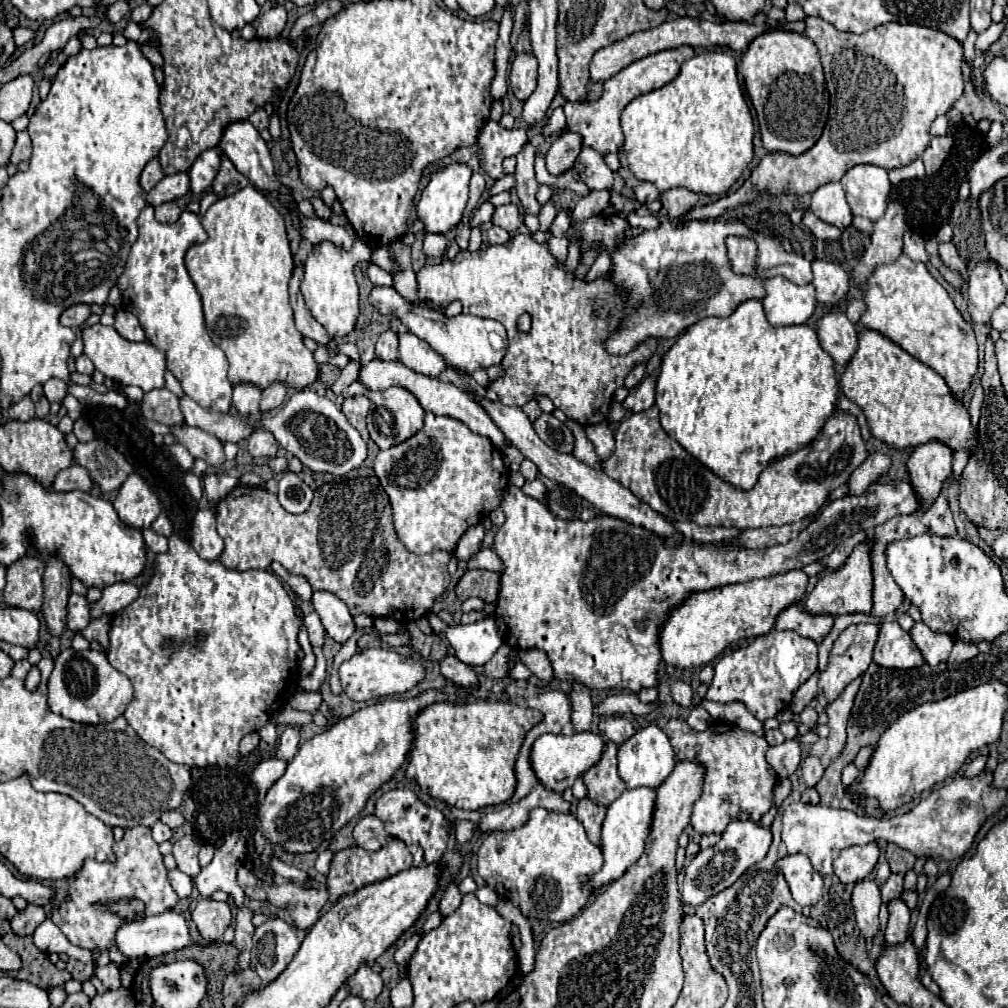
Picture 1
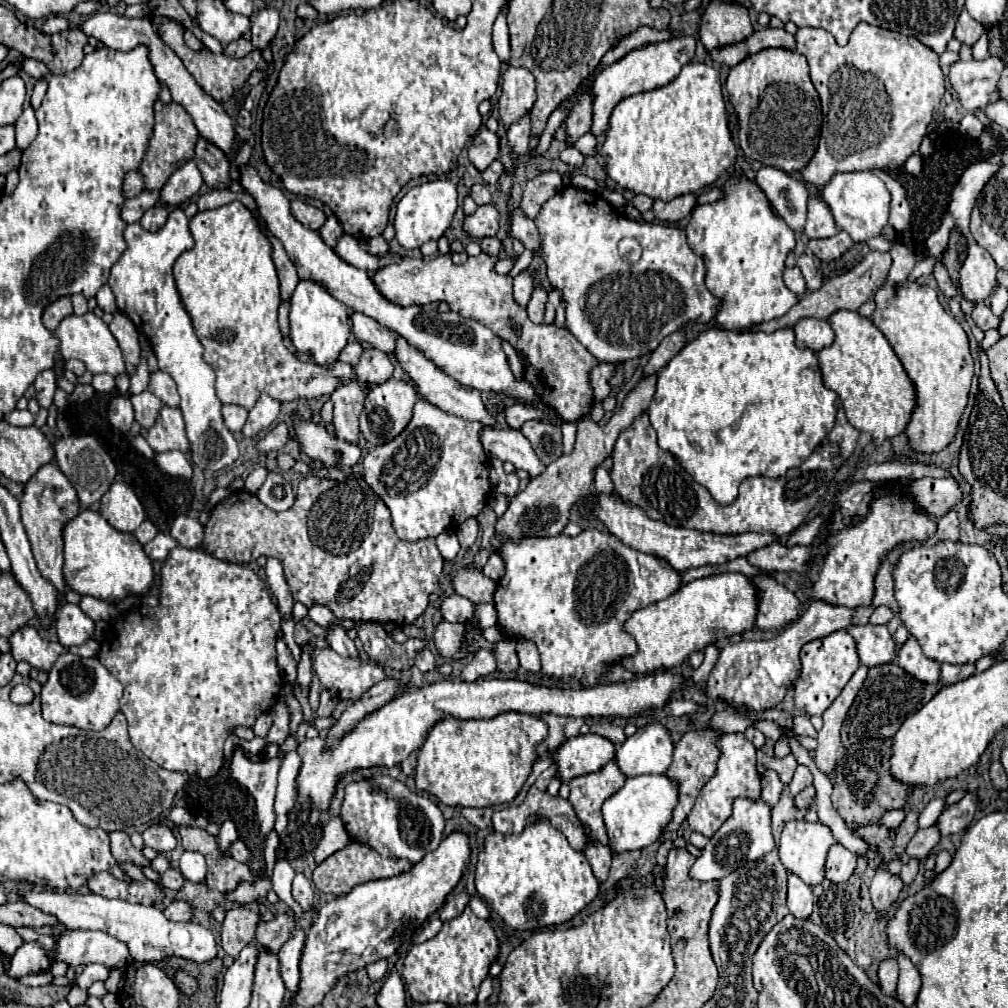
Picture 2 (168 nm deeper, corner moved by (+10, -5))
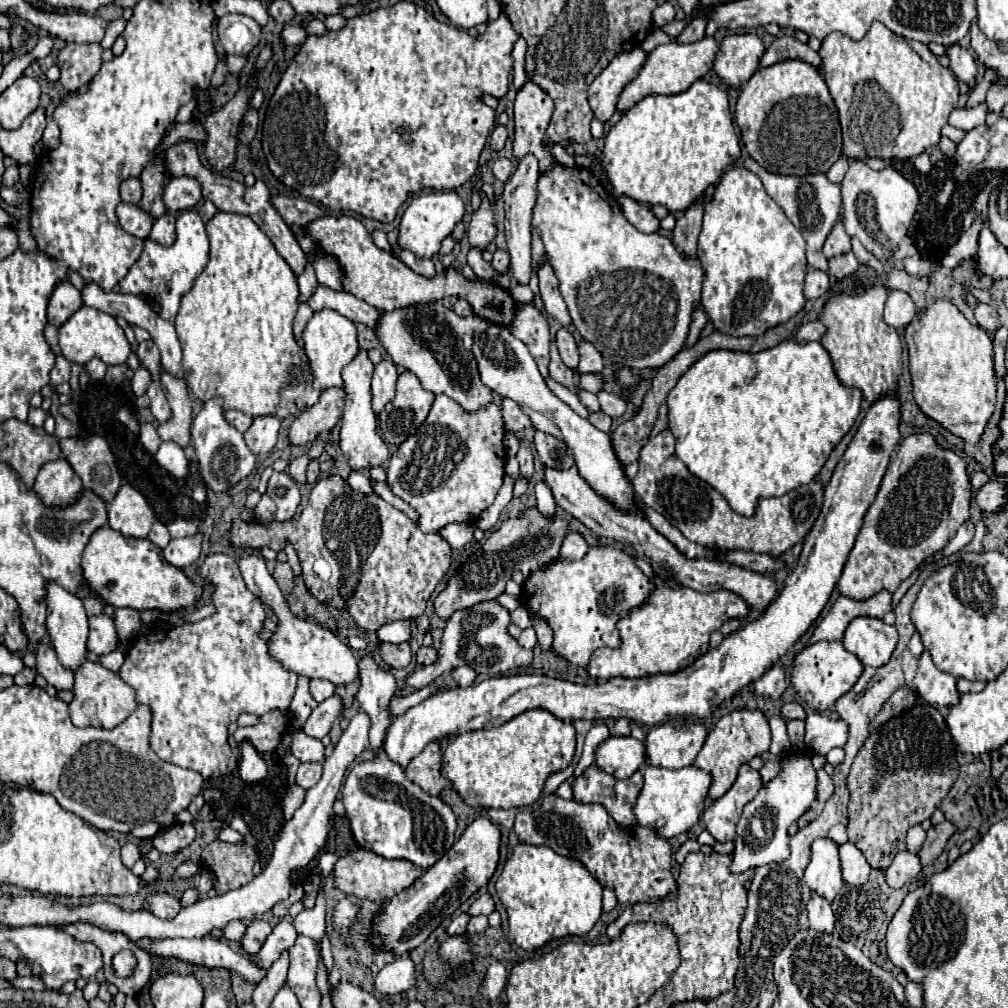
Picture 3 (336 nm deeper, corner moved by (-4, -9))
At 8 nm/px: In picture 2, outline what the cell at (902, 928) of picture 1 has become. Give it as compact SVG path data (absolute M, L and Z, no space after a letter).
M878 868L872 882L870 882L870 896L874 910L880 916L886 916L892 906L898 902L898 896L902 892L902 880L898 876L892 876L886 868Z

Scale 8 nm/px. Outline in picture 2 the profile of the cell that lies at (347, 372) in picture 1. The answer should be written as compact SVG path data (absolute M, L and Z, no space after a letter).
M350 340L350 342L346 344L346 348L340 352L338 360L340 360L340 362L346 362L346 364L356 366L356 364L358 364L360 354L362 354L362 346L360 346L360 342L358 342L358 340Z

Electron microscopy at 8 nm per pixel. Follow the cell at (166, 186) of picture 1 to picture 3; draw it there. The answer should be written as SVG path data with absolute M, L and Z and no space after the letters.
M120 202L116 206L116 216L118 216L118 222L124 228L124 232L128 232L128 234L132 234L136 238L142 238L142 240L148 238L152 222L154 222L150 214L146 214L144 210L140 210L134 204Z

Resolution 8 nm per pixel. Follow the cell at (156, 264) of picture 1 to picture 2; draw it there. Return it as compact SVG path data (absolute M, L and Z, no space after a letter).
M176 208L158 232L146 232L138 222L128 224L124 240L128 248L112 266L108 280L108 286L116 296L116 306L146 336L158 358L160 370L166 372L178 386L178 394L182 398L180 410L192 444L190 456L194 466L210 472L222 470L238 458L238 444L222 420L222 402L214 392L214 368L210 368L210 364L202 358L202 344L194 334L192 320L178 296L172 276L176 258L194 246L194 238L188 230L188 218L180 208Z

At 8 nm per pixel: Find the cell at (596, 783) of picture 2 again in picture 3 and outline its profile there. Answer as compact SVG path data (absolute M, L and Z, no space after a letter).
M592 764L584 770L582 776L574 778L572 798L584 804L590 804L590 802L602 804L618 824L634 826L636 816L632 808L636 804L636 796L640 794L642 784L644 784L644 778L640 772L636 772L626 780L618 780L606 774L596 764Z

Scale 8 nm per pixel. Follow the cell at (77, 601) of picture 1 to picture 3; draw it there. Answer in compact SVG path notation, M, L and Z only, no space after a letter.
M106 614L90 618L90 638L88 638L88 650L104 656L110 654L118 648L118 634L114 620L108 618Z

